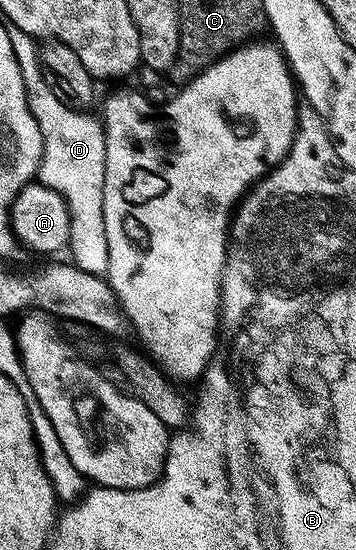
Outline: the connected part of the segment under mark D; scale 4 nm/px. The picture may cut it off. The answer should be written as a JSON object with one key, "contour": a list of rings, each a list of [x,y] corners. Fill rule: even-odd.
{"contour":[[[23,52],[19,56],[19,63],[24,77],[26,100],[43,139],[38,181],[66,199],[70,215],[68,252],[72,255],[71,262],[81,271],[105,276],[110,268],[103,215],[105,128],[99,118],[94,119],[88,115],[89,112],[68,105],[55,91],[39,68],[35,52]]]}

